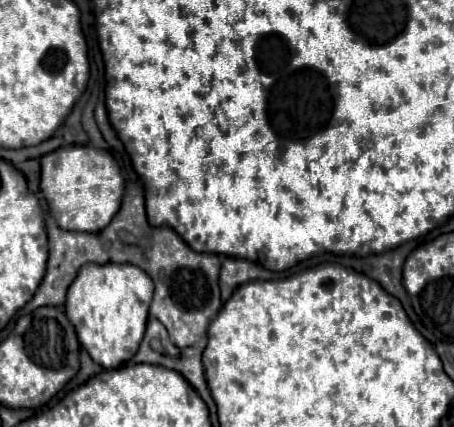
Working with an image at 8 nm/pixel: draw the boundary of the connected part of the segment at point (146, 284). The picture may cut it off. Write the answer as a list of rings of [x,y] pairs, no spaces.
[[[131,263],[83,265],[67,291],[65,313],[73,323],[79,343],[103,369],[121,367],[135,353],[145,335],[149,305],[153,299],[151,277]]]

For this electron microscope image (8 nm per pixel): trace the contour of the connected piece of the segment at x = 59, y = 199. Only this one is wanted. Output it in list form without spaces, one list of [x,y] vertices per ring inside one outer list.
[[[65,145],[41,157],[41,191],[61,229],[97,233],[117,215],[123,201],[125,181],[109,151],[89,145]]]

